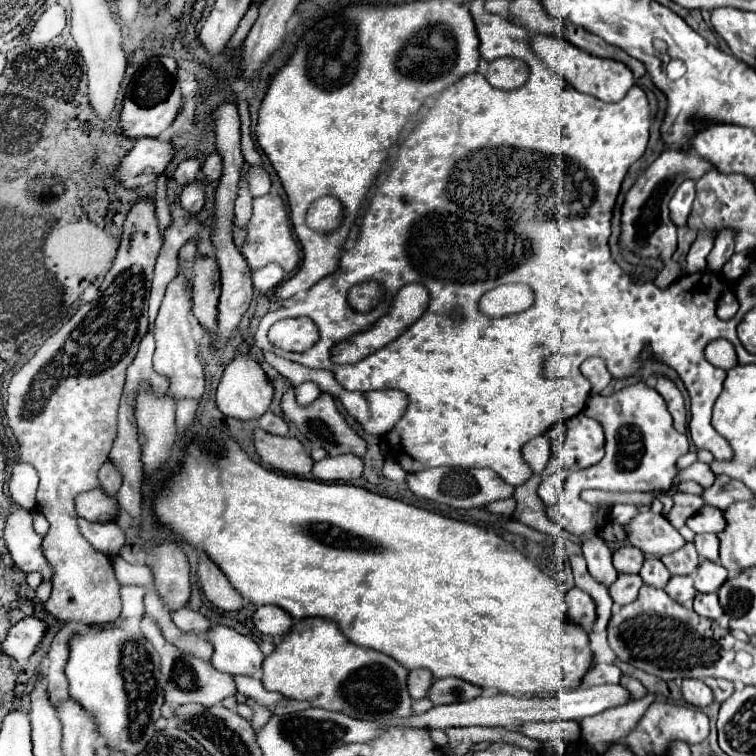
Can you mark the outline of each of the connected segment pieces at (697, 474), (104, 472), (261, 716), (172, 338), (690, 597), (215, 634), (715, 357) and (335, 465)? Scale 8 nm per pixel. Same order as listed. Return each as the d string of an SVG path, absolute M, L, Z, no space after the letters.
M696 461L691 466L680 471L672 486L689 480L696 481L703 488L708 488L714 483L715 476L709 464Z
M104 463L98 471L98 481L100 481L100 489L106 495L114 497L122 485L122 475L112 463Z
M246 699L246 703L252 707L252 711L254 711L254 719L252 719L252 727L262 727L264 725L264 721L270 717L270 713L268 711L260 711L260 705L258 703L254 703L254 699Z
M184 269L186 275L178 273L166 289L162 299L158 317L154 321L154 337L156 337L156 353L154 353L154 369L170 379L168 393L174 399L192 397L198 399L204 393L204 371L198 359L198 349L192 339L192 325L190 325L190 309L192 309L192 289L190 289L190 269Z
M674 575L664 591L674 601L678 601L678 603L682 603L686 607L692 605L692 601L694 601L694 581L692 581L690 575L684 575L684 577L682 575Z
M212 625L206 631L206 639L214 647L210 663L218 671L230 675L252 675L264 661L260 647L250 637L240 635L230 627Z
M714 339L706 345L706 351L704 351L706 359L714 365L714 367L720 367L720 369L732 369L738 361L736 361L736 351L734 351L734 345L726 339Z
M338 455L326 457L314 463L312 475L320 481L352 481L358 479L364 471L364 463L356 455Z

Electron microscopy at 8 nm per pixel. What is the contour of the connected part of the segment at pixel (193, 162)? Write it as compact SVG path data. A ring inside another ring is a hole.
M186 159L186 161L182 161L182 163L176 167L176 171L174 171L174 179L176 179L178 185L188 185L190 181L196 179L198 171L200 171L200 163L198 163L198 159Z

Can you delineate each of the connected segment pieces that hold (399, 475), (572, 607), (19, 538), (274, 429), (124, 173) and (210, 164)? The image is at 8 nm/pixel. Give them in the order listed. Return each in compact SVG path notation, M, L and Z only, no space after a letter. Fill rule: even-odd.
M386 459L384 461L384 467L382 467L382 473L386 479L392 479L392 481L398 481L402 483L406 479L406 471L394 461L394 459Z
M578 587L566 593L566 619L584 629L588 629L596 621L596 605L592 597Z
M18 509L6 519L4 541L18 569L24 573L38 571L44 579L52 579L50 563L42 553L42 537L32 527L32 513Z
M266 411L260 419L258 419L258 427L262 431L268 431L272 435L288 435L288 425L282 417L274 415L272 411Z
M142 137L120 159L112 177L124 189L146 187L146 185L154 183L156 177L168 167L168 163L172 161L172 155L174 155L174 145L172 143Z
M214 151L212 155L206 157L204 167L202 167L202 175L204 175L206 179L210 179L210 181L222 177L222 157L220 157L218 151Z

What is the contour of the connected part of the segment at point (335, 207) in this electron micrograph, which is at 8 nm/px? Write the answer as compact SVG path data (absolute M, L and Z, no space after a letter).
M320 197L306 213L306 225L318 233L332 233L342 223L342 203L336 197Z

